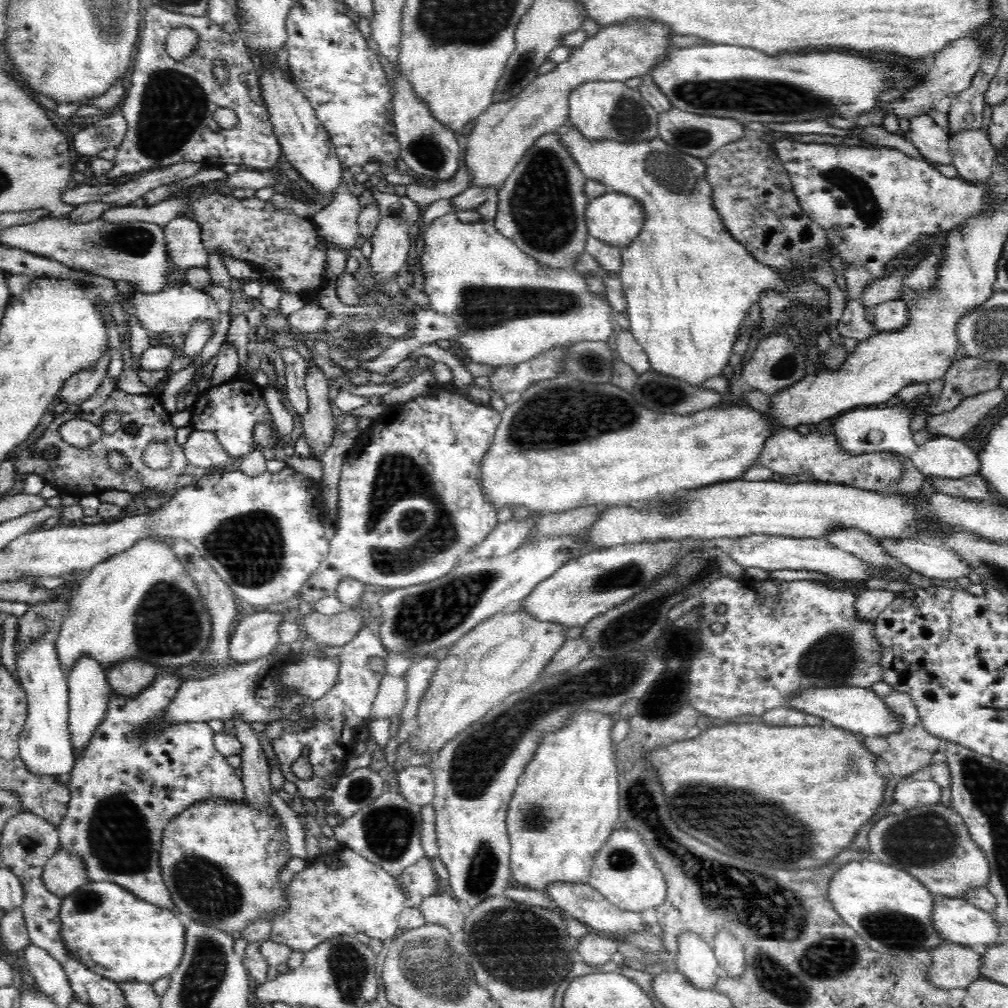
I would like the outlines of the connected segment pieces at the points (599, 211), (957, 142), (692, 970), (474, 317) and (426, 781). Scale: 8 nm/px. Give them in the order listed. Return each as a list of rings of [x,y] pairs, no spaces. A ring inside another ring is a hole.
[[[608,190],[602,196],[589,199],[585,224],[592,239],[624,249],[638,236],[644,214],[640,202]]]
[[[961,129],[950,134],[948,140],[957,176],[969,183],[985,181],[992,168],[993,145],[986,132],[978,129]]]
[[[686,932],[684,940],[676,942],[675,960],[678,971],[697,990],[712,990],[720,978],[721,969],[710,942]]]
[[[450,212],[436,218],[423,232],[423,238],[424,251],[420,256],[420,260],[422,263],[422,273],[424,273],[424,294],[428,297],[428,305],[435,312],[448,315],[450,319],[456,321],[459,331],[454,339],[463,348],[463,352],[465,352],[465,356],[467,356],[469,362],[488,364],[488,366],[493,366],[496,369],[505,365],[514,366],[514,364],[520,364],[521,361],[530,360],[530,358],[538,356],[538,354],[545,352],[546,349],[565,344],[566,341],[604,342],[612,336],[614,326],[612,326],[612,318],[610,316],[612,316],[613,309],[606,296],[602,297],[602,295],[593,294],[586,285],[585,279],[583,279],[576,269],[557,269],[536,261],[536,258],[530,257],[512,240],[500,234],[493,222],[462,222],[457,219],[455,212]]]
[[[429,765],[410,766],[397,772],[397,780],[401,796],[412,806],[426,806],[436,797],[432,770]]]

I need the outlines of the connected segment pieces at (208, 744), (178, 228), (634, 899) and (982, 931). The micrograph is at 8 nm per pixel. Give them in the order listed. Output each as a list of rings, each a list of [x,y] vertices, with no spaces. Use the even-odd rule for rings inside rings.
[[[158,673],[140,693],[136,693],[135,695],[122,695],[122,693],[116,693],[114,690],[109,692],[107,703],[105,704],[104,717],[102,717],[102,722],[98,725],[98,728],[94,730],[92,740],[88,742],[88,746],[86,746],[84,750],[74,752],[74,756],[77,760],[74,769],[71,771],[71,781],[68,785],[71,795],[70,802],[67,815],[57,826],[59,848],[66,847],[66,849],[74,851],[77,856],[83,858],[87,864],[88,877],[90,880],[116,883],[117,886],[124,887],[124,890],[128,890],[131,894],[136,895],[136,898],[144,899],[144,902],[152,903],[153,906],[158,906],[163,910],[174,912],[177,912],[177,908],[172,900],[171,893],[165,885],[159,862],[164,828],[166,828],[166,825],[174,819],[175,816],[178,816],[182,810],[186,810],[188,806],[192,806],[192,804],[196,804],[196,802],[202,802],[202,800],[206,800],[206,798],[224,798],[225,800],[242,800],[242,798],[245,798],[246,800],[246,790],[244,789],[243,781],[241,777],[238,777],[236,773],[234,773],[234,768],[228,764],[226,757],[216,751],[215,734],[207,722],[170,722],[170,724],[167,724],[167,722],[163,720],[164,716],[168,714],[168,706],[174,702],[174,698],[178,694],[182,682],[184,682],[184,679],[182,679],[178,673]]]
[[[180,216],[180,218],[173,218],[169,223],[166,223],[163,227],[165,244],[167,245],[167,250],[169,256],[171,257],[171,262],[173,262],[173,270],[169,275],[169,288],[165,291],[170,290],[170,288],[178,288],[186,284],[184,274],[187,270],[191,268],[203,268],[208,270],[208,252],[202,247],[202,239],[200,238],[200,230],[197,228],[196,222],[193,222],[190,218],[185,218],[185,216]]]
[[[624,827],[615,829],[604,846],[597,851],[590,866],[592,870],[588,883],[610,904],[632,912],[658,908],[664,904],[666,897],[664,875],[654,863],[644,842],[641,842],[641,838],[632,830],[624,830]]]
[[[936,896],[932,906],[932,921],[936,925],[936,931],[944,939],[950,939],[952,943],[966,945],[978,951],[981,951],[984,946],[999,943],[998,934],[1002,930],[994,914],[978,908],[972,904],[972,901],[962,897]]]

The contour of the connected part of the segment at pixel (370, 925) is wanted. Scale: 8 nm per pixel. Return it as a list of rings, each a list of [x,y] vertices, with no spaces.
[[[338,849],[336,856],[331,852],[320,854],[317,859],[319,861],[312,861],[306,872],[288,884],[288,906],[272,920],[269,938],[298,952],[310,952],[321,941],[342,933],[363,932],[387,943],[401,931],[396,920],[398,914],[405,908],[418,908],[424,898],[440,892],[433,862],[428,856],[398,876],[386,873],[348,849]]]

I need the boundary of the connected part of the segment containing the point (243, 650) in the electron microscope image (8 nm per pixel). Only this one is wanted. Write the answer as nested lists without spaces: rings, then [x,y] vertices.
[[[264,609],[243,616],[231,633],[230,661],[254,660],[269,654],[279,643],[278,627],[283,620],[282,612],[272,613]]]

